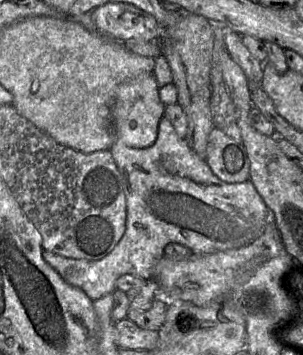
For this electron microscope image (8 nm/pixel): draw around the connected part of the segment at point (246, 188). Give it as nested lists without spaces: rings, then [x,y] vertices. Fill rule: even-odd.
[[[164,115],[158,126],[158,135],[155,143],[152,146],[146,148],[131,148],[125,145],[120,141],[115,141],[112,147],[109,149],[111,155],[117,165],[118,171],[121,175],[121,180],[123,184],[123,189],[126,197],[126,230],[118,242],[118,244],[114,247],[114,249],[106,255],[104,258],[96,261],[89,261],[89,260],[80,260],[74,259],[73,265],[69,267],[75,269],[75,275],[72,275],[72,278],[66,273],[65,278],[63,276],[62,279],[77,288],[80,288],[85,294],[92,300],[95,301],[109,293],[112,293],[116,290],[116,280],[125,274],[130,274],[133,276],[140,277],[142,279],[153,279],[155,266],[157,262],[163,257],[164,255],[164,248],[169,243],[177,243],[189,248],[194,255],[205,255],[211,254],[218,251],[230,250],[230,249],[237,249],[243,246],[249,245],[252,241],[257,239],[264,231],[265,225],[270,219],[273,221],[273,213],[267,207],[264,200],[257,192],[255,186],[251,181],[246,181],[242,183],[227,183],[219,179],[210,169],[210,167],[206,164],[204,159],[199,157],[194,150],[192,150],[185,139],[180,138],[173,125],[171,124],[170,120]]]

